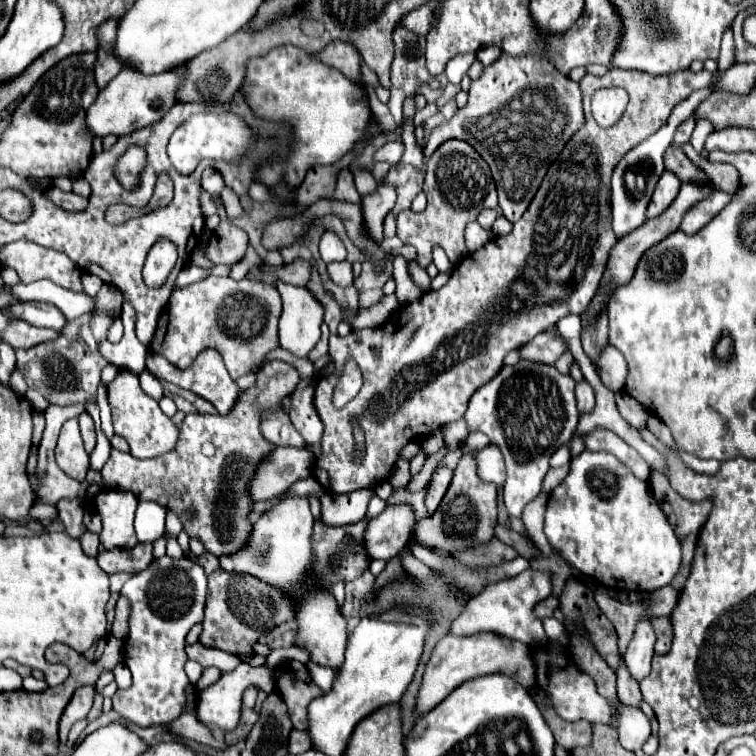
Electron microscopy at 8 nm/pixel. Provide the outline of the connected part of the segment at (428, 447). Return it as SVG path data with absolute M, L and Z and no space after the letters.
M439 431L439 433L435 433L433 437L427 437L427 439L423 441L423 451L425 451L427 455L437 453L441 447L443 447L443 437L441 437L441 431Z

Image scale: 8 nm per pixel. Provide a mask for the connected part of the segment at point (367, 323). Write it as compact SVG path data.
M395 293L386 295L379 303L365 309L360 309L358 316L352 323L352 328L361 330L366 327L383 325L399 307L400 304Z

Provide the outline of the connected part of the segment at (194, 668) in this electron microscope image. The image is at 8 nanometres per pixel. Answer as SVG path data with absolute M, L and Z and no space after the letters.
M187 661L185 663L185 673L187 673L189 681L195 685L201 679L201 675L203 675L203 667L199 663L195 663L195 661Z

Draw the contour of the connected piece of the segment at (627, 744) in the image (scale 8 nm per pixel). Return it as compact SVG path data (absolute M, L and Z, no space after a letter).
M623 707L623 747L627 751L639 751L647 737L651 735L651 725L647 715L641 709Z

